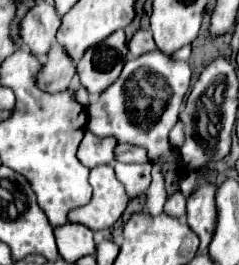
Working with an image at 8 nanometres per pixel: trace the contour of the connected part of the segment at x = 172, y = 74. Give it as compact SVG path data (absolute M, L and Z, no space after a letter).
M161 51L145 53L137 59L125 63L119 79L107 87L101 95L97 95L89 109L87 129L95 135L115 135L117 143L137 145L147 151L151 163L161 165L161 173L165 177L167 197L175 195L179 189L179 151L171 145L169 133L179 119L179 109L183 105L183 97L189 89L191 69L187 61L173 61L169 55L161 55Z

